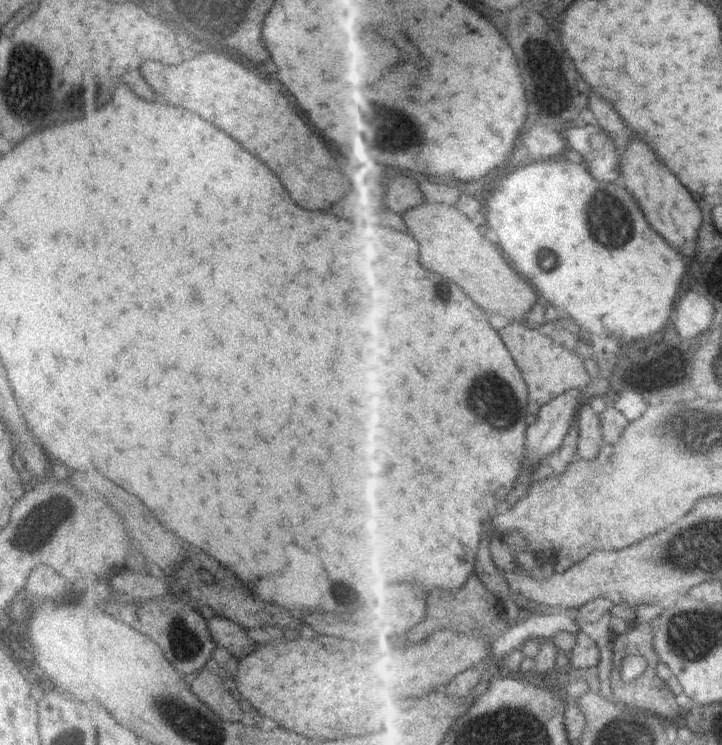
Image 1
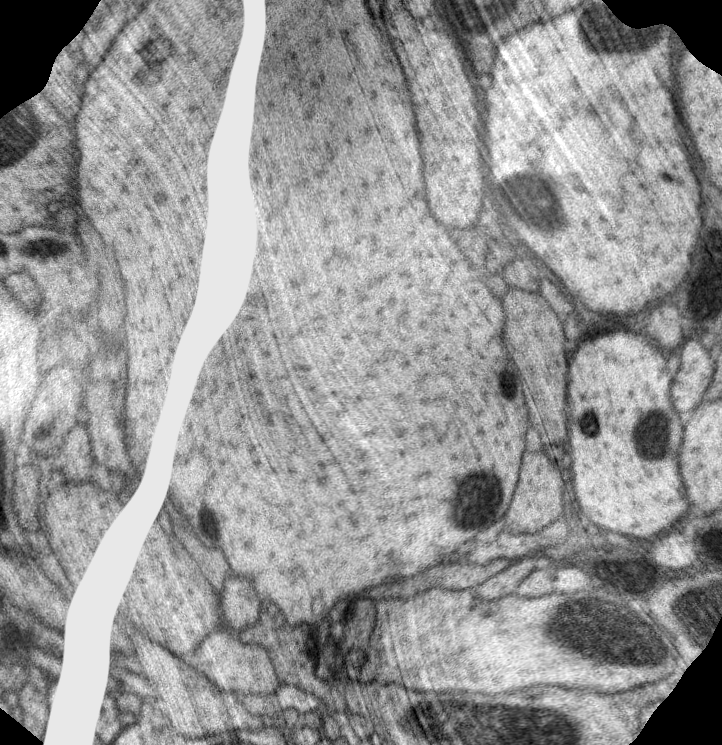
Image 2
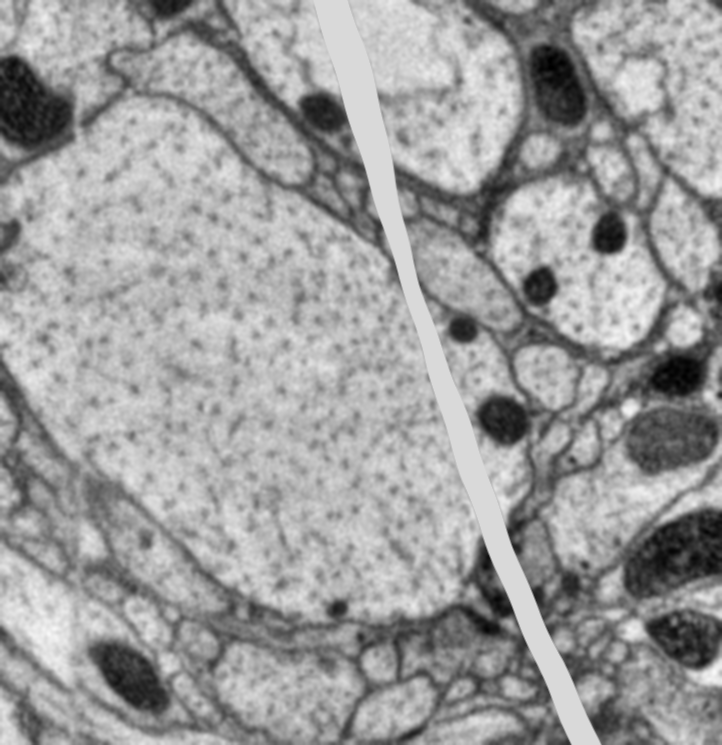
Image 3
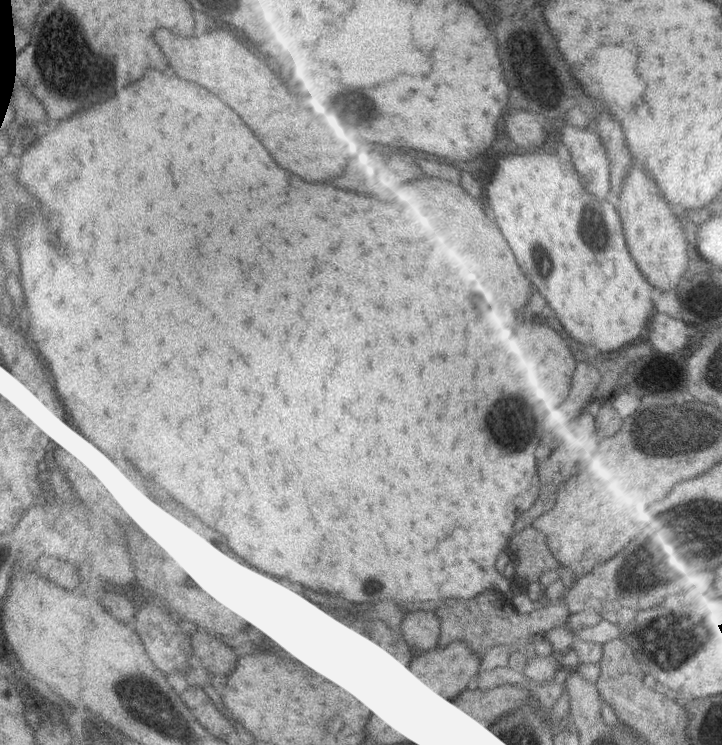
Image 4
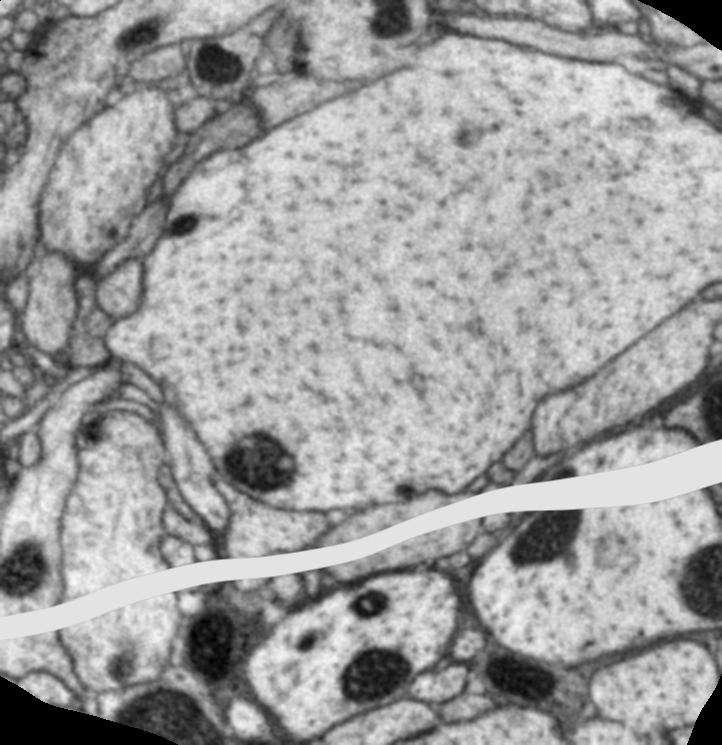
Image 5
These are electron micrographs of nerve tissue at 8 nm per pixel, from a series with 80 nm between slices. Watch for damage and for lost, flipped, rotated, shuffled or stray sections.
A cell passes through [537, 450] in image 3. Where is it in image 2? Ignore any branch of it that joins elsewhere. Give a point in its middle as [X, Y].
[459, 577]

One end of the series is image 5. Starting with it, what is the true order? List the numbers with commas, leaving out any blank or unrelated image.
5, 1, 2, 4, 3

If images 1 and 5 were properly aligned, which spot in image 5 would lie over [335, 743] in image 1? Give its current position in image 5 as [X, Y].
[59, 153]

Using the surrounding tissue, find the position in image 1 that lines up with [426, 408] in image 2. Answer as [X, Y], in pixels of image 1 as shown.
[392, 370]

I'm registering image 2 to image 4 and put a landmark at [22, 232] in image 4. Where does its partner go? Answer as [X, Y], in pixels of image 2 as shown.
[121, 47]

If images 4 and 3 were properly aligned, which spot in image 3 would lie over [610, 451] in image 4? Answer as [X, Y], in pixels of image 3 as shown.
[614, 457]

